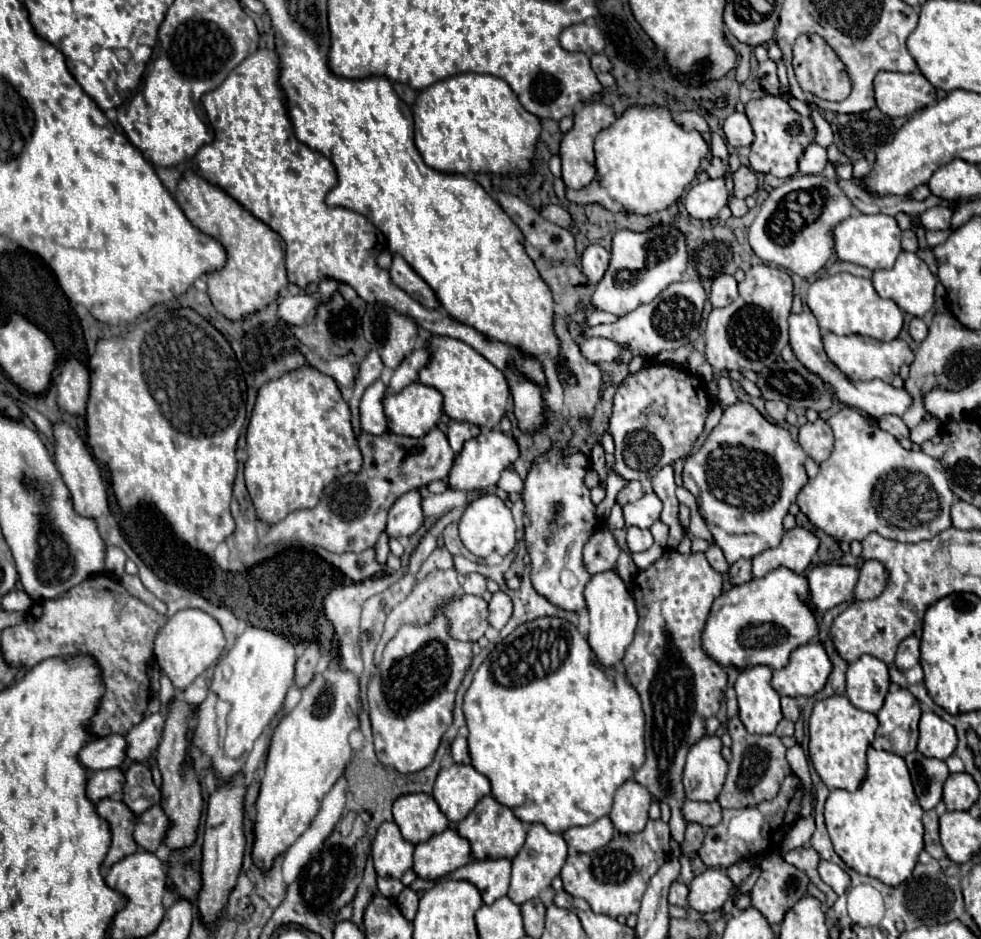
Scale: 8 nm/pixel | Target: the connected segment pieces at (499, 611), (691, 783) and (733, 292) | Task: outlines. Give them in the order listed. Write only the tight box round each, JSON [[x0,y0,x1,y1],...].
[[488,591,512,629],[682,735,728,801],[710,275,738,307]]

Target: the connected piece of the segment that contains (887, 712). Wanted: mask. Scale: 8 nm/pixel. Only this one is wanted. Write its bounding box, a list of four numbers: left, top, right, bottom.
[876,689,920,755]

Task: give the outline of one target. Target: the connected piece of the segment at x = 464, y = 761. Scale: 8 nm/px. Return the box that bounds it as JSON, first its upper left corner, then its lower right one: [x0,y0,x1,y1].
[452,735,470,765]

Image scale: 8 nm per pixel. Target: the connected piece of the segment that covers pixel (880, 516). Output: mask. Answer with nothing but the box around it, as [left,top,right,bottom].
[798,407,954,543]

